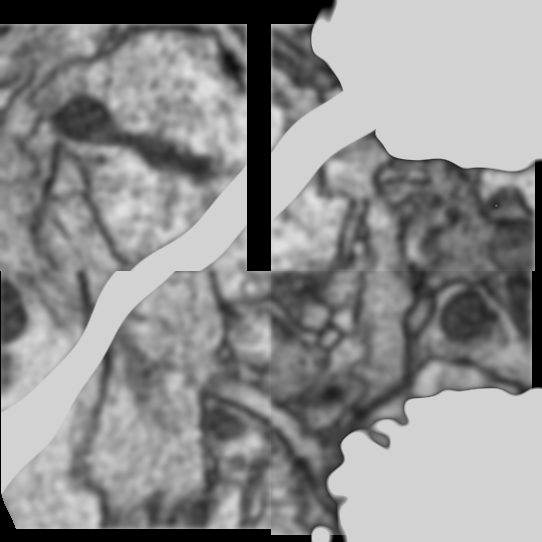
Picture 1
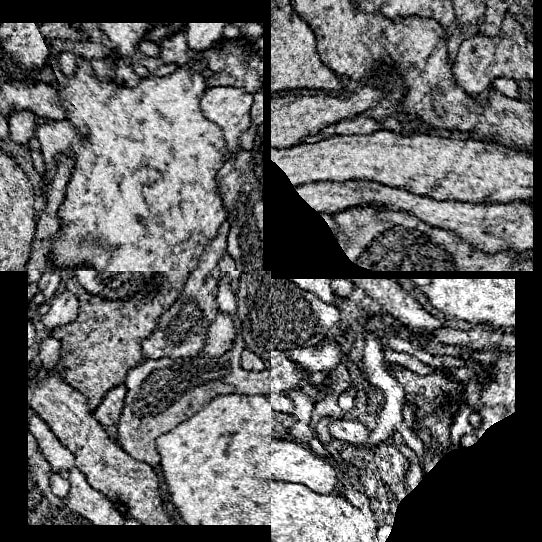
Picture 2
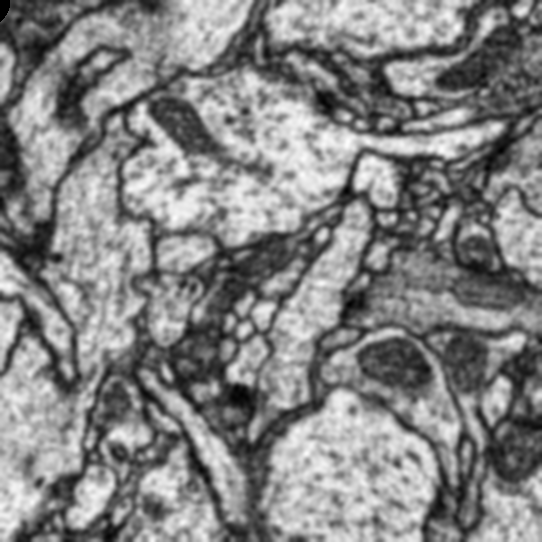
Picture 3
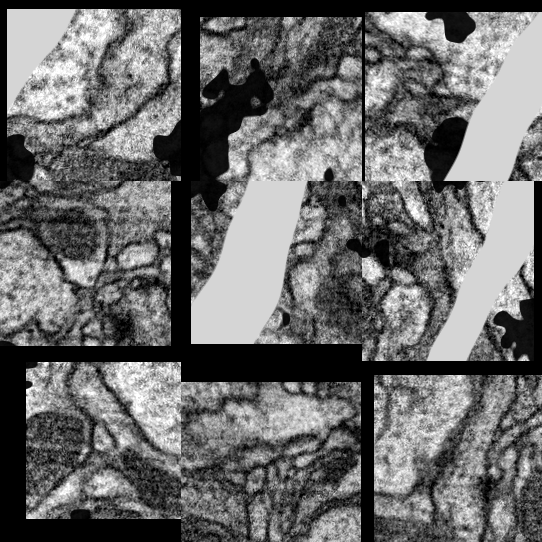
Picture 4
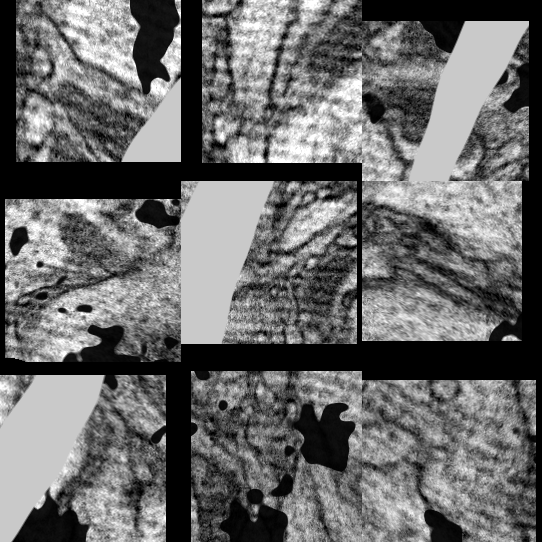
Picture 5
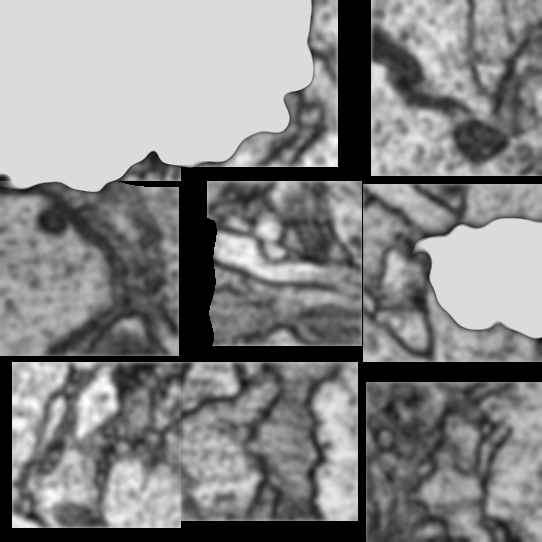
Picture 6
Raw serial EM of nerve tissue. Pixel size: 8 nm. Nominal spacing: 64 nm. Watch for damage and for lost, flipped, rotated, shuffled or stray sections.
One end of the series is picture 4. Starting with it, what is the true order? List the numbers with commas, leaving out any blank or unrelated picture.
4, 2, 5, 3, 1, 6

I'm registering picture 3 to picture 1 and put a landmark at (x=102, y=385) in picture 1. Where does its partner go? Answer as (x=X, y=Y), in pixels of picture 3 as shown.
(x=18, y=333)

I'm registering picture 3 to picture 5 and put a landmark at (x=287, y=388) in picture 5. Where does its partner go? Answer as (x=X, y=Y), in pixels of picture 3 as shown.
(x=87, y=463)

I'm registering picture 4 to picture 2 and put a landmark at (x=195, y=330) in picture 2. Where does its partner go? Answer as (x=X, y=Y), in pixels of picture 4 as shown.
(x=111, y=507)

